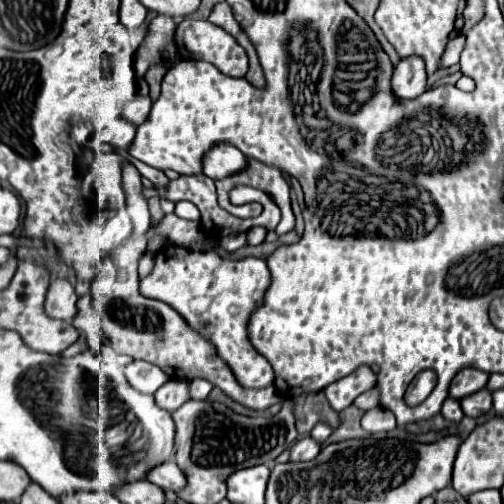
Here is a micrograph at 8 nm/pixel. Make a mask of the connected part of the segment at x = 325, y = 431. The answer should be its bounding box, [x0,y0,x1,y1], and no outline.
[311,423,331,443]

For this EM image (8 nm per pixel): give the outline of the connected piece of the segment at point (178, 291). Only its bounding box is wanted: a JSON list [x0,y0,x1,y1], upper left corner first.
[141,245,273,387]

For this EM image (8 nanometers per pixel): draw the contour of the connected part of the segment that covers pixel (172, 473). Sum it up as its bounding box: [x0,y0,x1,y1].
[149,461,187,491]

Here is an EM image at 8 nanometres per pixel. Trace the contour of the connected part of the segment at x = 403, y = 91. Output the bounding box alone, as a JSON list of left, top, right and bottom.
[391,57,427,101]

